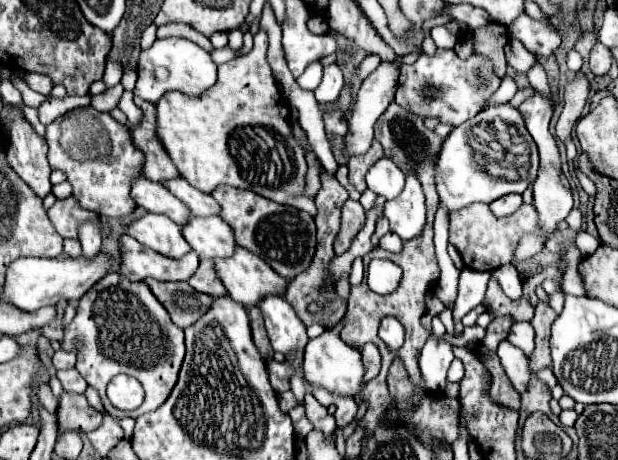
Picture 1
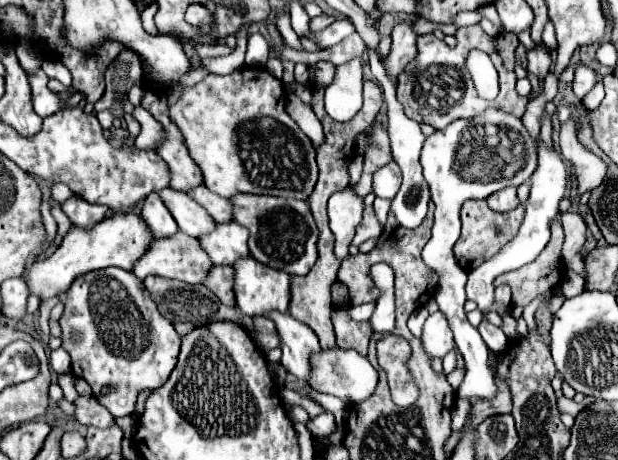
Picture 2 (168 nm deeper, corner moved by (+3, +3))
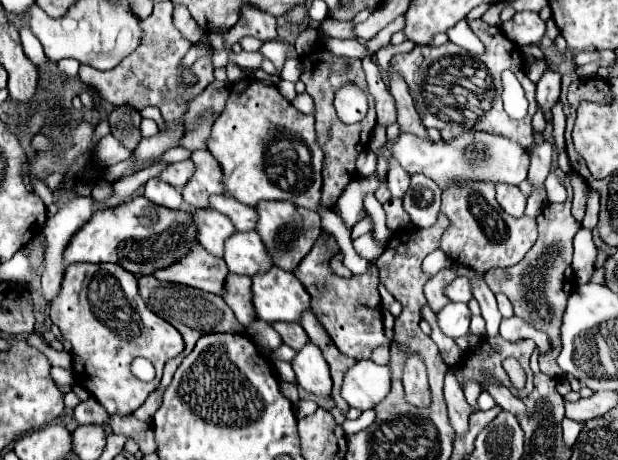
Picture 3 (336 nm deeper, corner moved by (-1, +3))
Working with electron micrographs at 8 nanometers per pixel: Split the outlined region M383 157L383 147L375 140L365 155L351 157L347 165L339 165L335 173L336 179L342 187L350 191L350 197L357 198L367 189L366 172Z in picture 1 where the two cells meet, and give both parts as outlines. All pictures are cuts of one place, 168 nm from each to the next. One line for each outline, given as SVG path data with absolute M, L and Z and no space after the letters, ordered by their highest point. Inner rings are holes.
M378 141L372 142L370 150L365 155L351 157L347 163L349 170L349 183L354 186L355 190L359 193L367 189L365 175L370 167L379 161L384 156L383 147Z
M339 165L339 169L336 170L335 176L340 185L342 185L342 187L350 191L350 197L357 198L360 196L361 193L356 191L354 186L352 186L352 184L349 183L349 170L347 165Z

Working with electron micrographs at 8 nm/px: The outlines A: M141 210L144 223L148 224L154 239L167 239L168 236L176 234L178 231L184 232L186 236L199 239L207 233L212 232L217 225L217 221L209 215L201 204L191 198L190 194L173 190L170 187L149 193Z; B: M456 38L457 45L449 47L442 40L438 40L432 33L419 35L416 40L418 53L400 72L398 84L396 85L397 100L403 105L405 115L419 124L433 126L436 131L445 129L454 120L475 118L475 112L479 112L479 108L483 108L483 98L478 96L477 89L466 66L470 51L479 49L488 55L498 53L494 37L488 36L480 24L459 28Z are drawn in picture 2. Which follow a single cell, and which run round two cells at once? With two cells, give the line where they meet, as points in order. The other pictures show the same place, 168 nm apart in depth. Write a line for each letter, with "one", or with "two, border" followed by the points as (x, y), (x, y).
A: two, border (158, 191), (158, 195), (179, 230)
B: one

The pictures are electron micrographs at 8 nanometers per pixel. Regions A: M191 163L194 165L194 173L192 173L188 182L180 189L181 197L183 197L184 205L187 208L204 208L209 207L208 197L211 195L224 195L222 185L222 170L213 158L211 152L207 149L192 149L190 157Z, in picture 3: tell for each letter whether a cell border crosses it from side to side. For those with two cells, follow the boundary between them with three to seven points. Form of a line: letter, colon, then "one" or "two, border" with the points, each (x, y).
A: one

